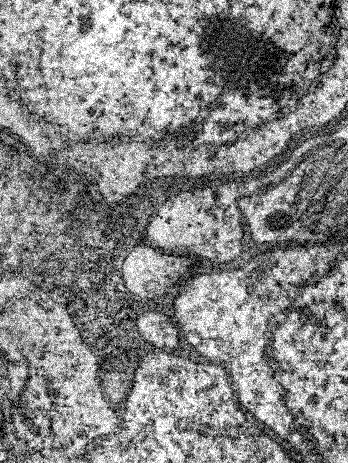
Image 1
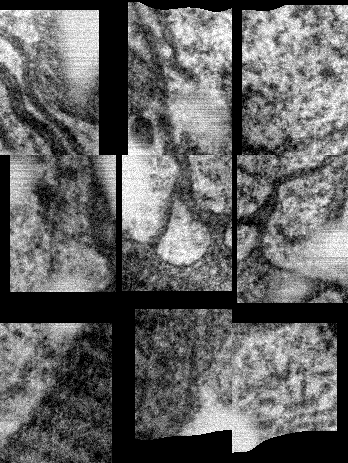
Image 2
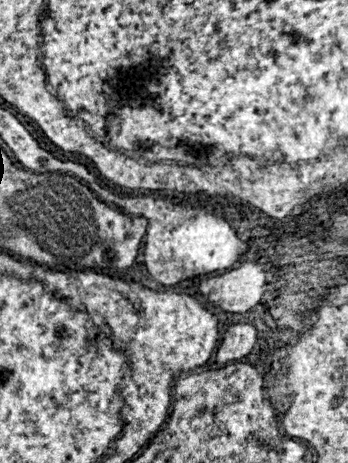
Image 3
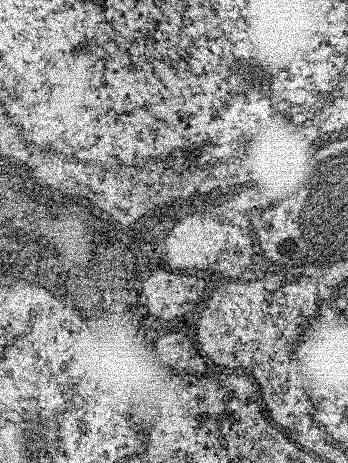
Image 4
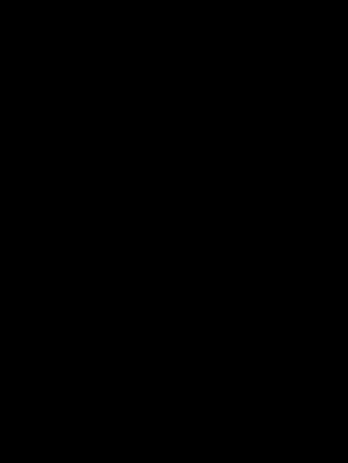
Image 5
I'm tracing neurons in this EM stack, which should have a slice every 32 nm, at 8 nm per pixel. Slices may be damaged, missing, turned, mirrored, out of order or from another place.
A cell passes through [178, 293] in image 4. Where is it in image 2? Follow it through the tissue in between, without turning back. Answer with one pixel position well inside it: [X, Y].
[185, 241]

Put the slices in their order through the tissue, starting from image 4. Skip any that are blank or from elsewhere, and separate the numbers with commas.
4, 3, 1, 2

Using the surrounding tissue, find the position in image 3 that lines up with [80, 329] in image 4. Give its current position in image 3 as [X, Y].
[328, 305]

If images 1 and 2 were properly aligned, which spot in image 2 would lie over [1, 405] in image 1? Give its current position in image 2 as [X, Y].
[299, 425]

